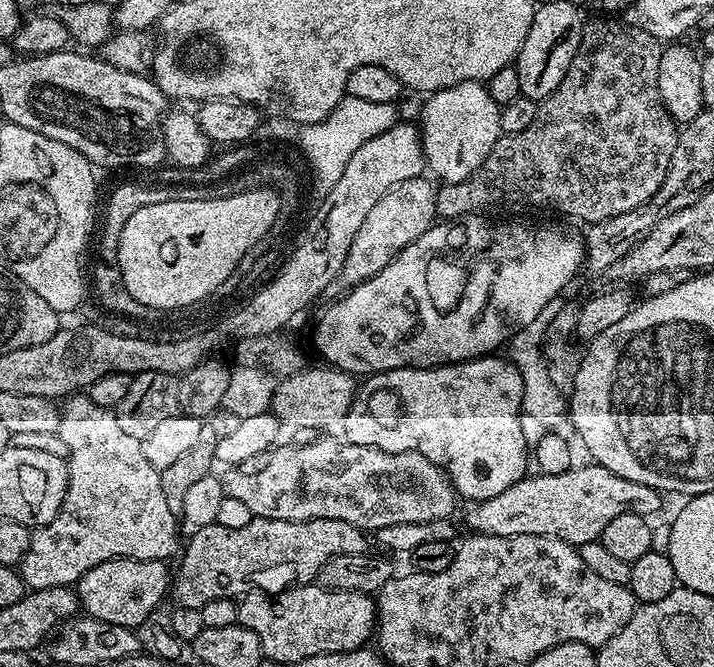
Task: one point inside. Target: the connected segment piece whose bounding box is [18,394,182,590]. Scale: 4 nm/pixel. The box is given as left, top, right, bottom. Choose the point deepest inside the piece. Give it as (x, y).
(114, 509)

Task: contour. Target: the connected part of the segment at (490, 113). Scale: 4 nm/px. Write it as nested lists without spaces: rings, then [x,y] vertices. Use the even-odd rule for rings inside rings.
[[[474,80],[461,84],[453,82],[431,93],[425,100],[428,101],[420,112],[418,127],[427,171],[437,181],[446,184],[470,178],[470,174],[474,174],[474,170],[486,162],[486,154],[494,150],[494,142],[498,142],[502,135],[500,105],[494,102],[494,98],[490,98],[483,83]]]

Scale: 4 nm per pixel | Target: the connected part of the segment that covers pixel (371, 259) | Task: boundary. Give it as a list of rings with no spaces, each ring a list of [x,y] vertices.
[[[421,174],[406,182],[398,182],[386,190],[382,198],[378,198],[370,214],[366,214],[358,234],[354,234],[354,242],[350,242],[350,251],[338,277],[341,289],[350,289],[355,284],[374,278],[378,270],[386,270],[386,266],[390,266],[390,262],[396,260],[396,255],[410,246],[410,242],[437,223],[436,190],[437,185],[427,175]]]

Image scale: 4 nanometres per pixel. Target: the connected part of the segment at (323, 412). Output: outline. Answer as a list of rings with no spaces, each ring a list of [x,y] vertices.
[[[305,366],[298,372],[285,375],[277,383],[276,392],[272,395],[271,411],[281,422],[281,425],[292,428],[324,428],[320,430],[332,430],[332,427],[343,425],[346,414],[352,408],[352,399],[356,397],[358,387],[357,377],[350,372],[344,372],[340,368],[331,366],[319,366],[320,368],[311,368]]]

